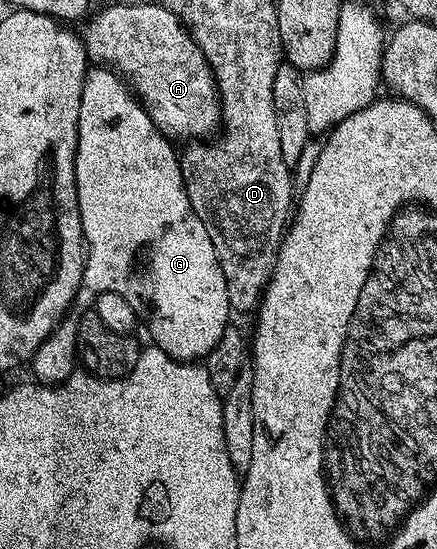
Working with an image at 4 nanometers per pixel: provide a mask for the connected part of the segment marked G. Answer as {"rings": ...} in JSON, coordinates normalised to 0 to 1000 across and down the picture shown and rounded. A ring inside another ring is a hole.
{"rings":[[[215,118],[204,124],[192,140],[188,175],[183,177],[183,213],[178,215],[178,270],[169,288],[169,321],[174,322],[174,352],[178,353],[178,379],[188,404],[188,434],[192,437],[192,485],[188,488],[185,515],[178,521],[162,552],[162,574],[149,576],[124,596],[119,608],[94,625],[87,638],[78,639],[69,654],[76,683],[89,696],[110,701],[137,698],[160,685],[174,668],[178,625],[178,577],[213,561],[229,534],[275,534],[304,556],[309,566],[327,576],[343,574],[343,610],[350,630],[375,636],[396,654],[419,658],[469,656],[478,639],[503,621],[519,590],[529,587],[531,568],[522,548],[522,519],[513,512],[513,490],[503,490],[503,475],[494,468],[494,446],[485,446],[485,432],[476,432],[476,417],[467,417],[467,403],[439,381],[439,366],[430,366],[430,352],[416,321],[416,301],[410,277],[398,277],[400,262],[357,235],[348,213],[339,213],[332,193],[302,171],[286,142],[268,129],[240,120]]]}

